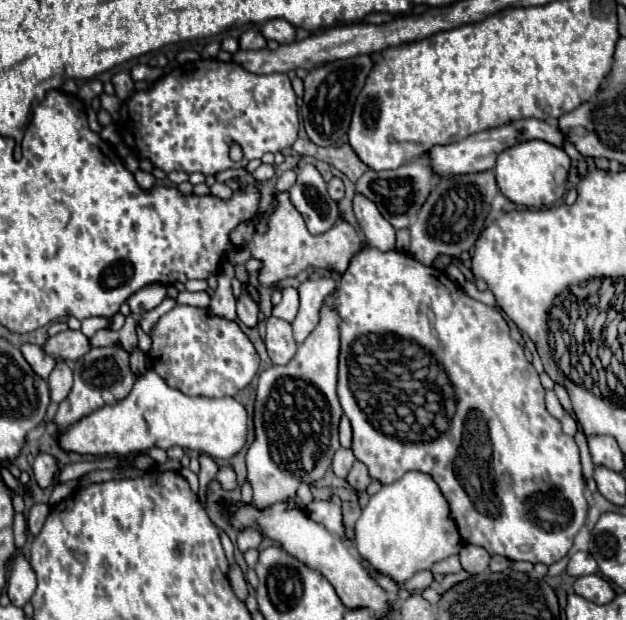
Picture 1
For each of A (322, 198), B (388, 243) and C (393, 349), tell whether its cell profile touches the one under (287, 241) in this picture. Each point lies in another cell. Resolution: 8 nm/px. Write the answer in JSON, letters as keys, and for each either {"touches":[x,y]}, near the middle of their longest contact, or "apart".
{"A":{"touches":[304,219]},"B":{"touches":[362,238]},"C":{"touches":[350,260]}}

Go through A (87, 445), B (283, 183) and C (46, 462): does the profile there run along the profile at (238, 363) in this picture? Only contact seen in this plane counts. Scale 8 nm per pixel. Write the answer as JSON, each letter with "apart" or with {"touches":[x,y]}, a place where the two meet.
{"A":{"touches":[182,392]},"B":"apart","C":"apart"}

